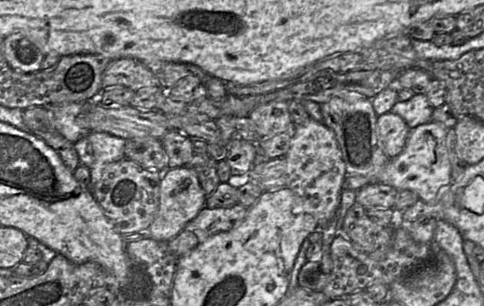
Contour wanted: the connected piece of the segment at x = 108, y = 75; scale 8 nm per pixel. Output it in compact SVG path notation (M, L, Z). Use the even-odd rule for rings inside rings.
M119 58L111 60L102 74L102 90L113 86L124 86L136 92L142 88L159 87L160 82L145 64L131 58Z

